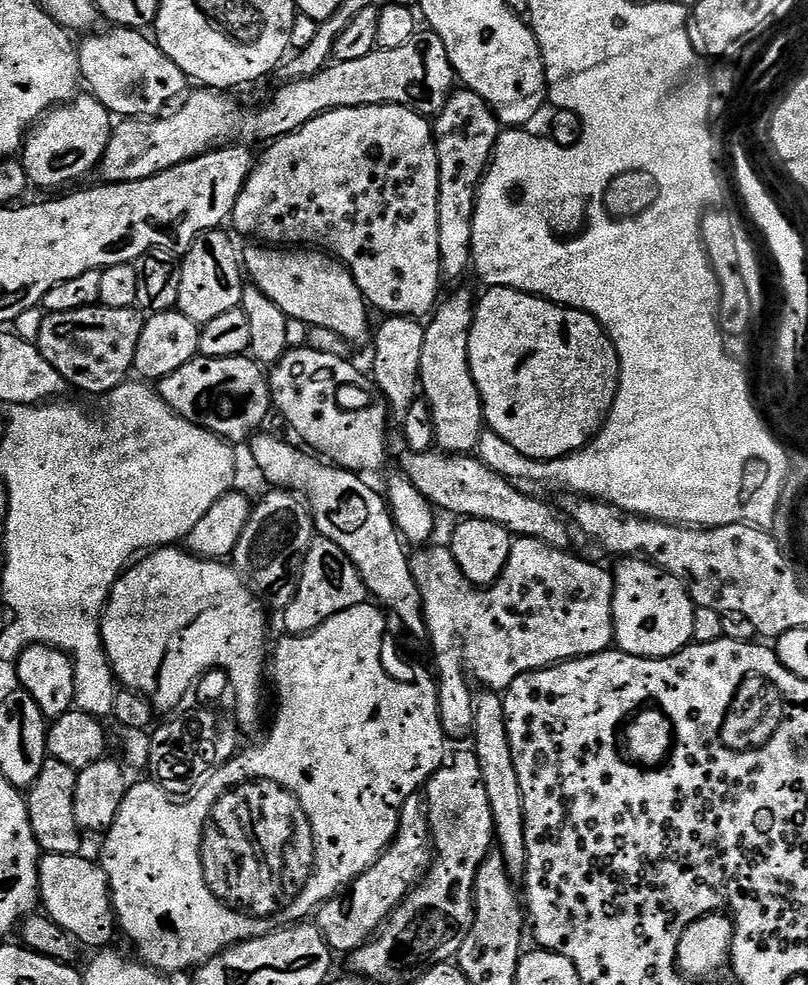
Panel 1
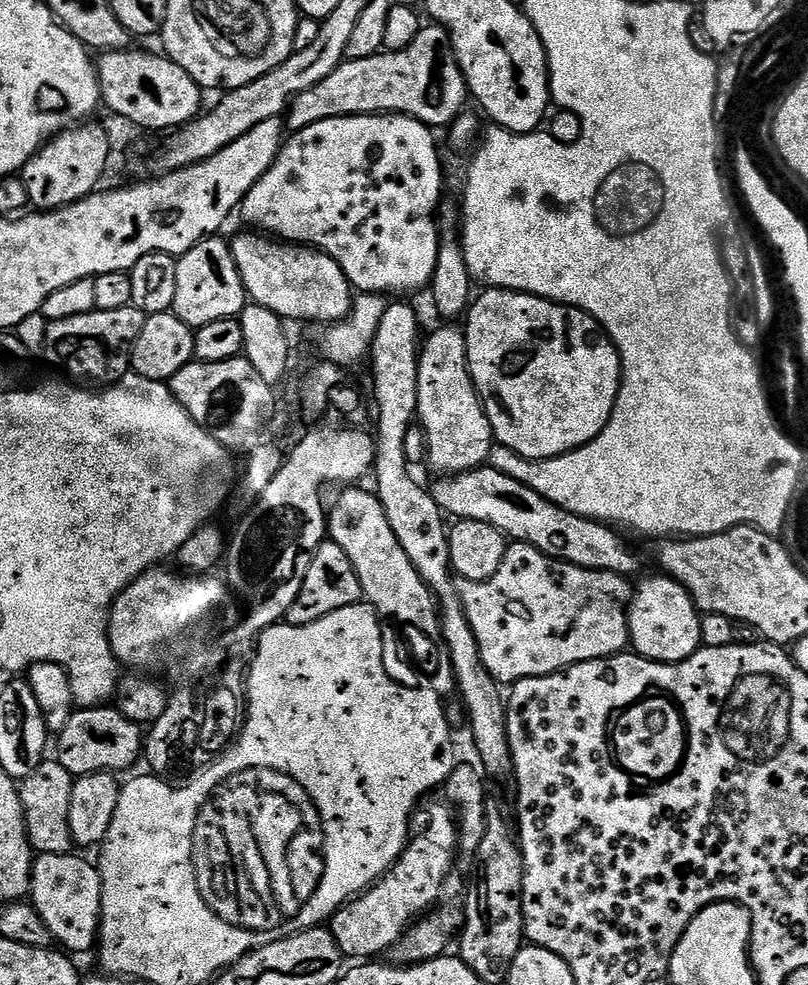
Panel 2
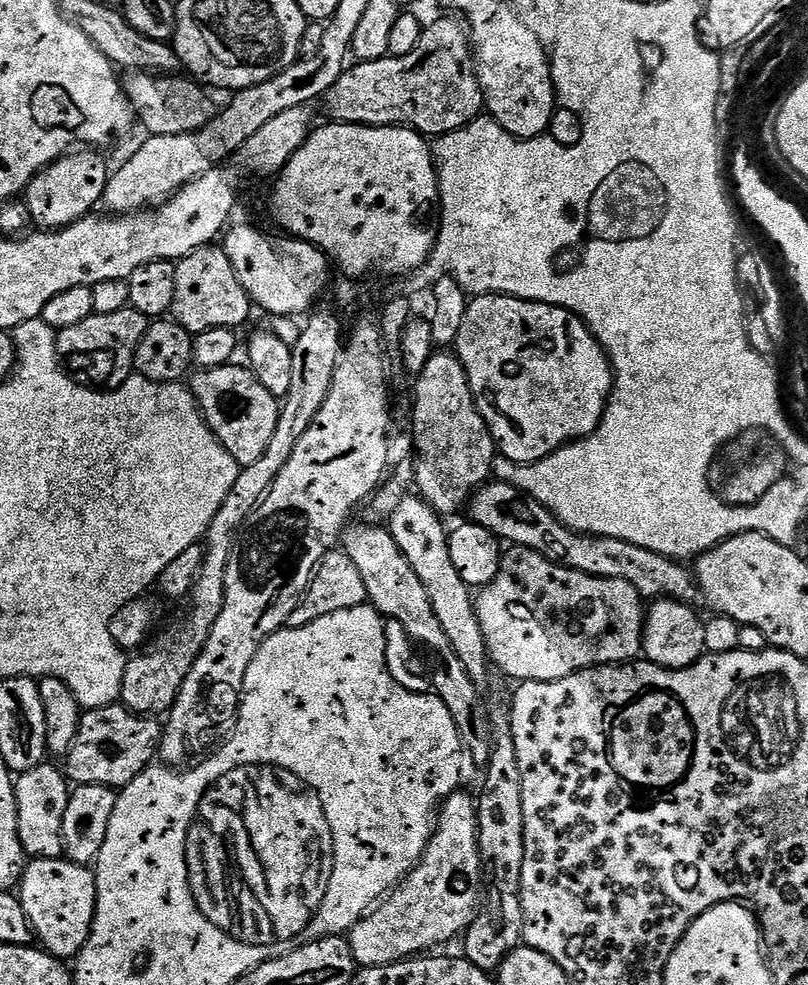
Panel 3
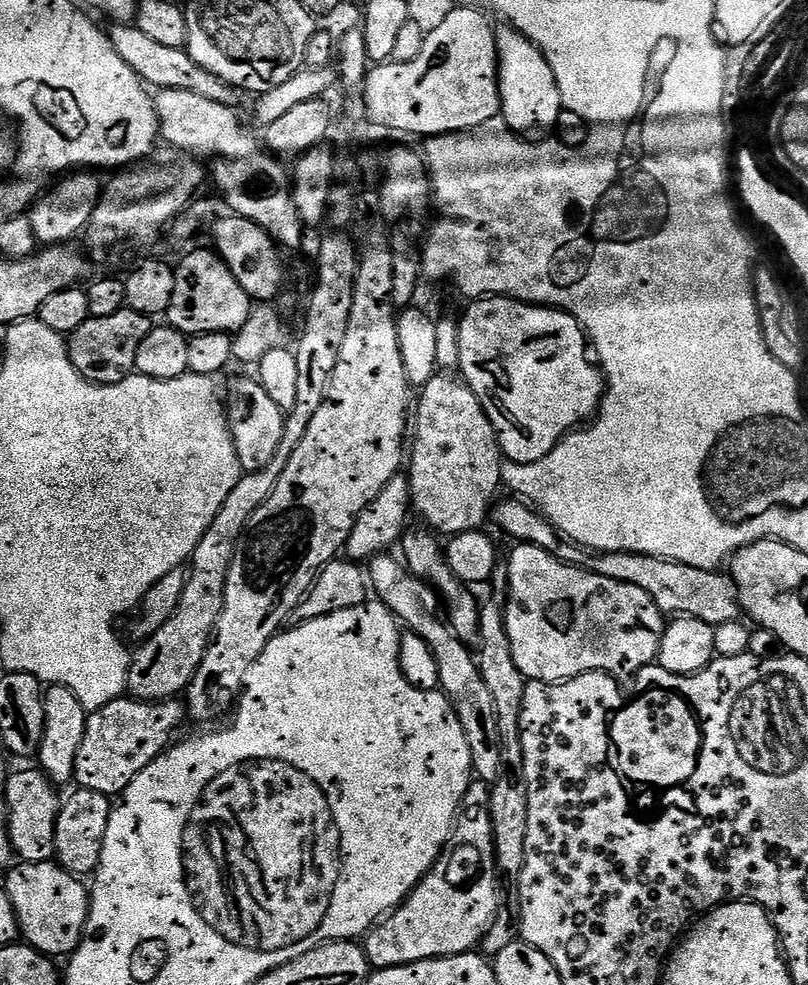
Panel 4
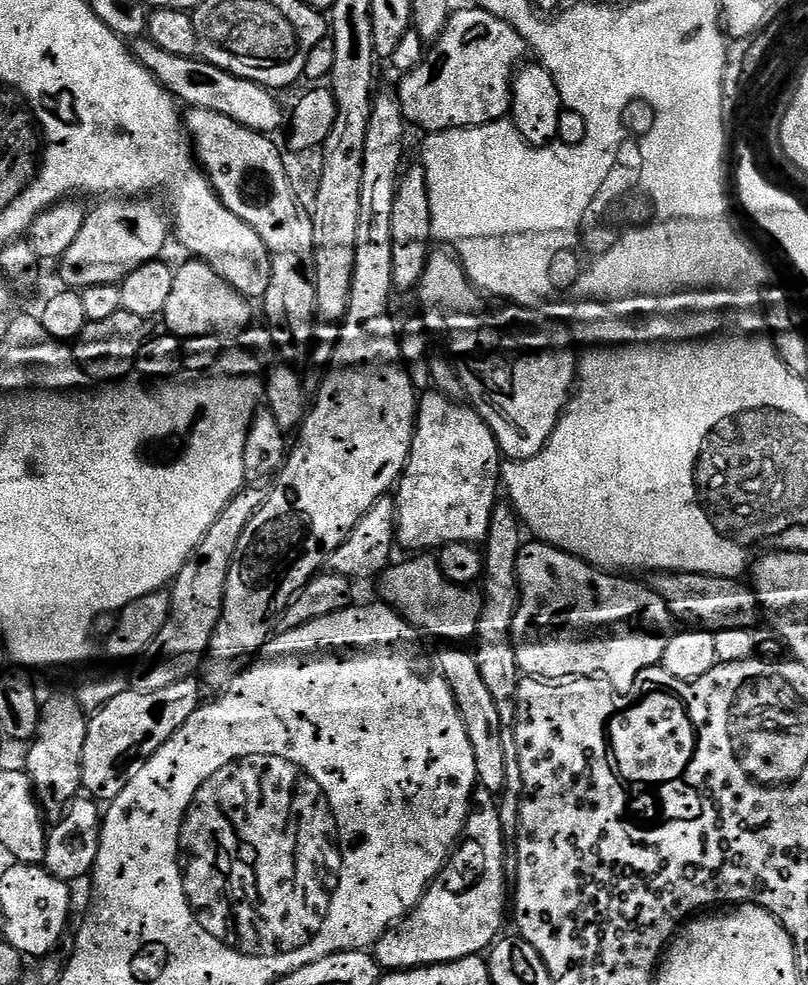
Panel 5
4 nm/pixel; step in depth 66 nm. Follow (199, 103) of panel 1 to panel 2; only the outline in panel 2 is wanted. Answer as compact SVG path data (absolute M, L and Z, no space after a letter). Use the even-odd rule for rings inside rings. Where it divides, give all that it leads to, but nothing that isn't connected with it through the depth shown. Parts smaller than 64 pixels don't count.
M421 27L418 38L397 52L384 50L379 56L345 59L334 74L292 99L286 113L287 131L300 132L326 118L377 114L412 116L433 130L447 129L465 111L464 103L469 103L470 93L448 31L431 27Z

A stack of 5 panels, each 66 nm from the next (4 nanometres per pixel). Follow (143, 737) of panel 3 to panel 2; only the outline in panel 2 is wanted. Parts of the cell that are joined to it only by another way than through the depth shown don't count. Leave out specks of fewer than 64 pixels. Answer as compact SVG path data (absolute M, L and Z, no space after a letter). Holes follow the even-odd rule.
M115 706L99 708L80 708L73 711L72 717L54 740L54 759L73 776L79 778L95 772L120 774L136 759L141 759L145 733L141 725L130 722ZM56 748L56 752L55 752Z

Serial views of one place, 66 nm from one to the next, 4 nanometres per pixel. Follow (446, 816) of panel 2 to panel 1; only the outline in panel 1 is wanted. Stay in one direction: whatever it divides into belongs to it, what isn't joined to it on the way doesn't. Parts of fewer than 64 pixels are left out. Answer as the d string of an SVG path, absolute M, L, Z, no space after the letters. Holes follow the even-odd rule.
M416 791L406 798L400 807L400 825L396 837L386 851L375 857L366 871L356 877L347 889L348 897L337 894L325 900L314 916L322 938L333 953L351 954L376 935L376 929L387 920L389 914L405 900L424 878L434 859L432 837L428 827L428 802L423 791Z

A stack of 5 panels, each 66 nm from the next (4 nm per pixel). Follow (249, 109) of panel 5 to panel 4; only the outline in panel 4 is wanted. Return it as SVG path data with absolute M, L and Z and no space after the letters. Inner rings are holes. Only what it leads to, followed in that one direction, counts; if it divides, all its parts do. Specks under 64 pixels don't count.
M135 23L112 24L110 35L114 50L118 50L118 58L122 58L122 62L126 62L126 66L130 66L130 70L134 70L134 74L138 74L138 78L153 89L190 90L190 94L198 94L201 98L214 98L214 102L223 104L232 104L235 96L238 96L237 89L231 84L210 74L210 70L202 70L202 66L198 66L198 62L190 58L187 50L162 46L155 38L142 34L142 30Z

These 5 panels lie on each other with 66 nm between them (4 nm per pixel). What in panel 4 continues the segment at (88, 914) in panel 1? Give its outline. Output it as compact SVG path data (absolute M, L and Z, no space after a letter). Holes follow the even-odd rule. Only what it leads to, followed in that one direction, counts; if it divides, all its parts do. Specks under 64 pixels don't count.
M20 862L8 874L6 881L8 897L20 923L21 937L36 951L43 952L49 958L57 958L56 956L64 958L75 952L80 941L84 939L84 927L88 921L90 892L85 881L79 876L70 874L55 862L46 864Z

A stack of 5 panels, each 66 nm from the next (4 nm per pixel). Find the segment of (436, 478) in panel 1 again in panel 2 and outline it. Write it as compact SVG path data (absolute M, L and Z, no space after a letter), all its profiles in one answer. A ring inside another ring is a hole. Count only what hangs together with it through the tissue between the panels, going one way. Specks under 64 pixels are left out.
M481 466L469 472L460 472L457 476L446 476L437 479L436 485L431 485L430 491L434 502L449 517L456 520L473 520L474 522L486 522L497 528L509 541L522 544L532 544L542 554L546 554L552 560L561 560L574 566L589 568L595 572L613 572L625 578L632 575L640 568L640 556L632 552L632 548L619 536L621 533L615 527L609 526L599 520L588 520L573 512L567 512L565 508L556 505L556 501L547 500L542 494L538 494L529 484L518 482L506 474L502 474L497 468Z

